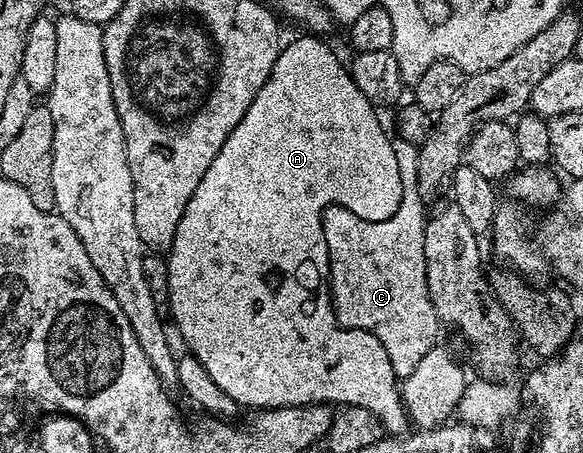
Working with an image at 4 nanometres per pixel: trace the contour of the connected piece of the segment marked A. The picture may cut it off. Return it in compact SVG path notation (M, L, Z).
M306 37L306 39L294 39L294 40L292 40L292 41L291 41L291 43L290 43L290 44L288 44L288 45L287 45L287 47L286 47L286 44L285 44L285 46L283 46L283 47L282 47L282 48L281 48L281 50L279 50L279 52L278 52L278 60L277 60L277 61L276 61L276 65L275 65L275 66L274 66L274 68L273 68L273 69L272 69L272 73L271 73L271 74L270 74L270 76L269 76L269 77L268 77L268 81L267 81L267 82L266 82L266 84L264 84L264 85L263 85L263 87L262 87L262 88L261 88L261 89L260 89L260 93L256 93L256 101L252 101L252 105L248 105L248 113L244 113L244 117L243 117L243 118L242 118L242 120L241 120L241 121L240 121L240 125L236 125L236 129L232 129L232 133L231 133L231 134L230 134L230 136L229 136L229 137L228 137L228 141L224 141L224 145L223 145L223 146L222 146L222 148L221 148L221 149L220 149L220 153L216 153L216 161L212 161L212 165L208 165L208 173L204 173L204 181L200 181L200 185L196 185L196 193L192 193L192 201L188 201L188 205L187 205L187 206L186 206L186 208L185 208L185 209L184 209L184 217L180 217L180 225L179 225L179 226L178 226L178 228L177 228L177 229L176 229L176 237L175 237L175 238L174 238L174 245L173 245L173 247L171 247L171 248L170 248L170 250L169 250L169 252L168 252L168 258L170 258L170 268L168 268L168 269L167 269L167 271L166 271L166 287L167 287L167 289L168 289L168 290L170 290L170 311L171 311L171 313L172 313L172 314L174 314L174 323L175 323L175 325L176 325L176 326L178 326L178 331L179 331L179 333L180 333L180 334L182 334L182 339L183 339L183 341L184 341L184 342L186 342L186 343L187 343L187 345L188 345L188 346L190 346L190 347L187 347L187 348L188 348L188 351L189 351L189 354L191 354L191 355L194 355L194 356L195 356L195 358L197 358L197 359L198 359L198 360L199 360L199 361L200 361L200 364L201 364L201 365L203 365L203 367L204 367L204 369L206 369L206 370L207 370L207 373L208 373L208 376L209 376L209 377L210 377L210 378L211 378L211 379L212 379L212 381L214 381L214 382L215 382L215 383L216 383L216 385L218 385L218 386L219 386L219 387L220 387L220 389L222 389L222 390L223 390L223 393L224 393L224 395L225 395L225 398L226 398L226 399L227 399L227 400L230 400L230 401L232 401L232 399L235 399L235 401L236 401L236 402L238 402L238 403L243 403L243 405L244 405L244 406L246 406L246 407L250 407L250 408L249 408L249 409L265 409L265 408L267 408L267 407L300 407L300 406L308 406L308 405L310 405L310 404L327 404L327 405L335 405L335 404L334 404L334 403L338 403L338 404L337 404L337 405L345 405L345 406L347 406L347 407L352 407L352 406L360 406L360 407L363 407L363 408L364 408L364 409L368 409L368 411L370 411L370 413L372 413L372 414L374 414L374 415L375 415L375 416L376 416L376 418L378 418L378 419L380 419L380 420L383 420L383 422L382 422L382 427L383 427L383 429L384 429L384 431L385 431L385 434L386 434L386 435L387 435L387 436L390 436L390 437L392 437L392 436L395 436L395 435L396 435L396 434L397 434L397 431L396 431L396 429L395 429L395 427L394 427L394 426L392 426L392 425L391 425L391 423L390 423L390 422L389 422L389 419L398 419L398 418L400 418L400 417L401 417L401 418L403 418L403 415L404 415L404 414L405 414L405 412L406 412L406 407L405 407L405 405L404 405L404 404L403 404L403 403L402 403L402 397L401 397L401 394L398 394L398 393L396 393L396 376L395 376L395 373L394 373L394 370L393 370L393 369L392 369L392 361L388 361L388 353L387 353L387 352L386 352L386 350L385 350L385 349L384 349L384 345L380 345L380 341L376 341L376 337L375 337L375 336L374 336L374 335L373 335L373 334L372 334L372 333L368 333L368 332L367 332L367 331L352 331L352 330L349 330L349 329L344 329L344 328L342 328L342 326L340 326L340 325L339 325L339 324L338 324L338 318L337 318L337 317L336 317L336 316L334 316L334 304L333 304L333 302L332 302L332 296L331 296L331 294L330 294L330 254L329 254L329 253L328 253L328 245L327 245L327 244L326 244L326 242L325 242L325 241L324 241L324 229L323 229L323 228L322 228L322 213L323 213L323 211L325 211L325 210L327 210L327 208L329 208L329 207L330 207L330 206L331 206L331 205L338 205L338 204L334 204L334 203L346 203L346 207L347 207L347 209L348 209L348 210L350 210L350 211L362 211L362 212L358 212L358 213L361 213L361 214L362 214L362 215L363 215L363 216L366 216L366 217L374 217L374 216L377 216L377 215L379 215L379 218L381 218L381 219L387 219L387 217L389 217L389 216L390 216L390 212L391 212L391 211L393 211L393 210L394 210L394 208L395 208L395 206L396 206L396 204L397 204L397 202L398 202L398 200L399 200L399 198L400 198L400 196L401 196L401 194L402 194L402 190L403 190L403 188L404 188L404 178L403 178L403 179L402 179L402 171L401 171L401 169L400 169L400 168L398 168L398 155L397 155L397 153L396 153L396 152L394 152L394 147L393 147L393 145L392 145L392 144L390 144L390 139L389 139L389 137L388 137L388 136L386 136L386 131L385 131L385 129L384 129L384 128L382 128L382 123L381 123L381 121L380 121L380 120L378 120L378 115L379 115L379 112L378 112L378 111L377 111L377 110L376 110L376 109L375 109L375 107L374 107L374 106L372 106L372 105L371 105L371 103L370 103L370 102L369 102L369 101L368 101L368 97L364 97L364 93L360 93L360 89L356 89L356 85L355 85L355 84L354 84L354 82L353 82L353 81L352 81L352 77L351 77L351 76L350 76L350 72L349 72L349 70L347 70L347 68L346 68L346 67L345 67L345 66L344 66L344 63L341 63L341 61L340 61L340 60L338 60L338 59L337 59L337 57L336 57L336 55L337 55L337 54L336 54L336 51L335 51L335 48L334 48L334 47L333 47L333 46L330 46L330 48L329 48L329 49L328 49L328 50L327 50L327 51L324 51L324 49L316 49L316 37Z

